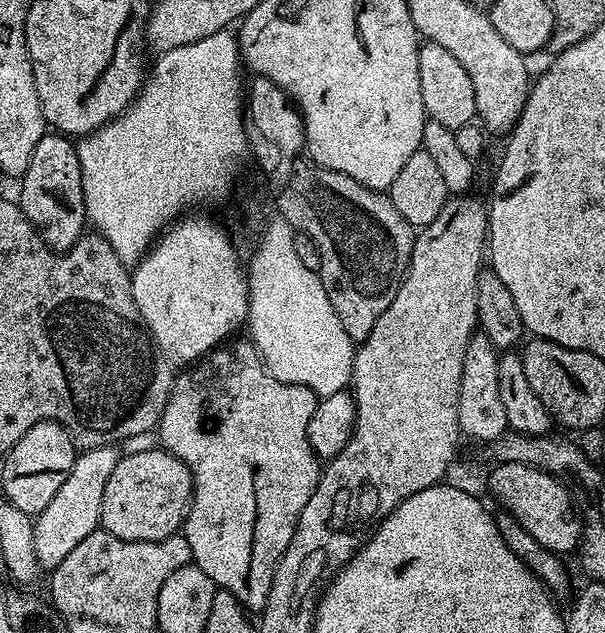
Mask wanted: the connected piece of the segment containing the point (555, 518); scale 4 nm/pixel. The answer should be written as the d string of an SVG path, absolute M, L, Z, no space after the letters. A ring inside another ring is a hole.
M501 463L493 469L489 473L489 494L503 506L500 508L514 517L525 533L537 537L545 549L560 557L567 557L570 551L572 554L583 537L583 521L567 484L524 463Z

